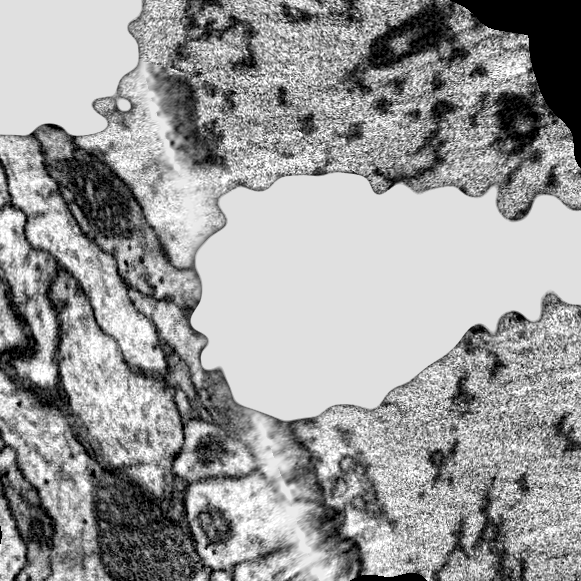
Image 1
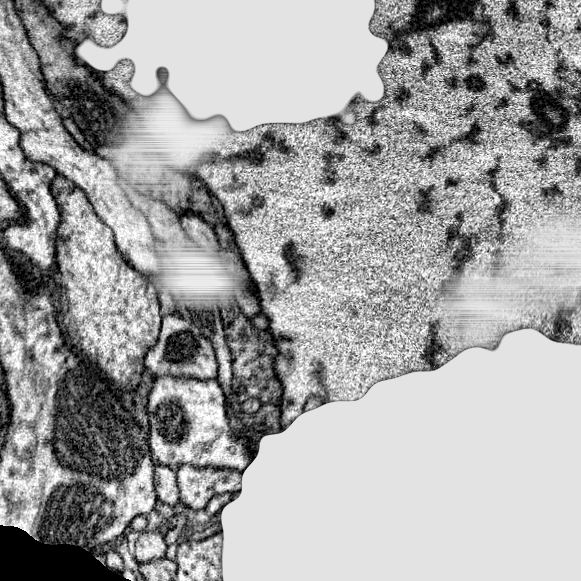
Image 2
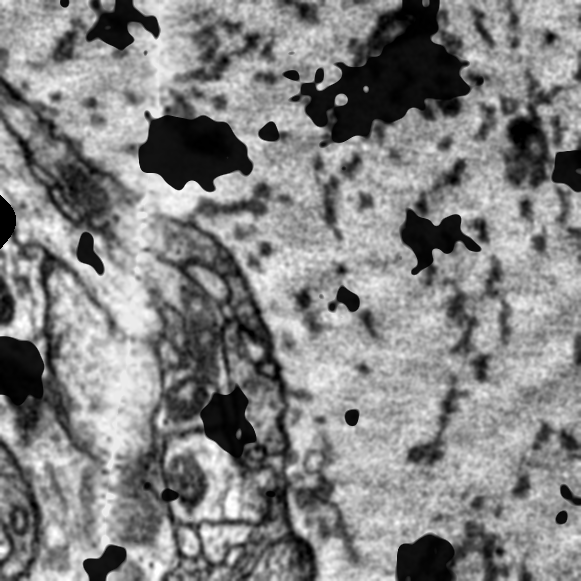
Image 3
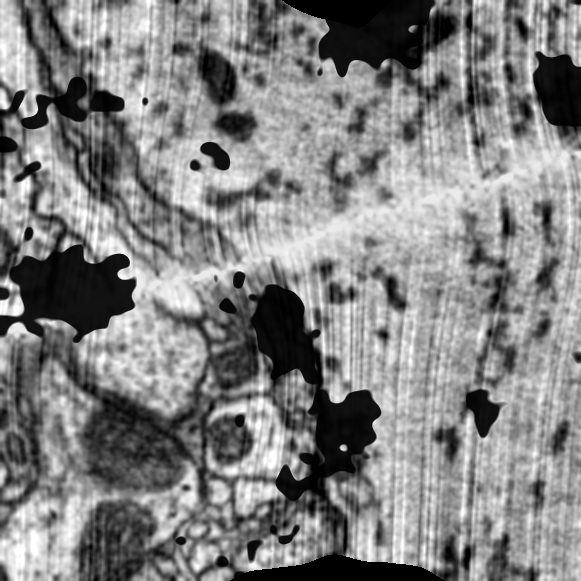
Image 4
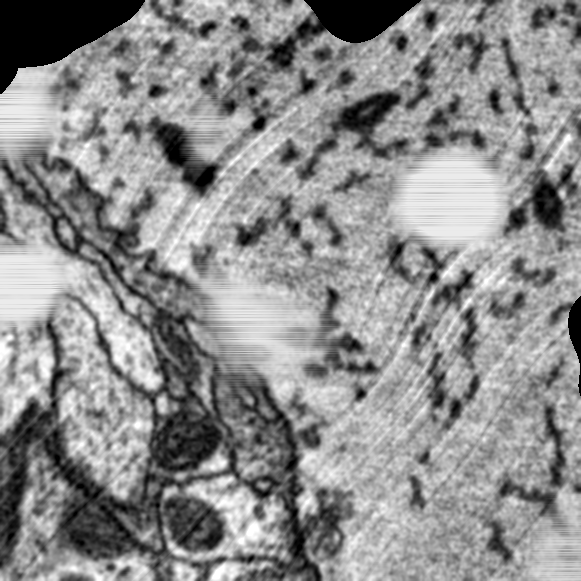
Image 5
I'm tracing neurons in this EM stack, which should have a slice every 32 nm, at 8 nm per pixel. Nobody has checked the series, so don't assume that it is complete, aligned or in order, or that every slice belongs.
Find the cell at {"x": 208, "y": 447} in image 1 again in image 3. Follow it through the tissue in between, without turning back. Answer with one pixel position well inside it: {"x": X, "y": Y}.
{"x": 188, "y": 402}

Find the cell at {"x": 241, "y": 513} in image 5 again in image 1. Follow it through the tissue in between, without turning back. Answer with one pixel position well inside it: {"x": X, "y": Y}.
{"x": 234, "y": 526}

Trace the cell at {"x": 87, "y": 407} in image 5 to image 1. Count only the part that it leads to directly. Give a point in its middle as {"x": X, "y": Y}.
{"x": 133, "y": 425}

